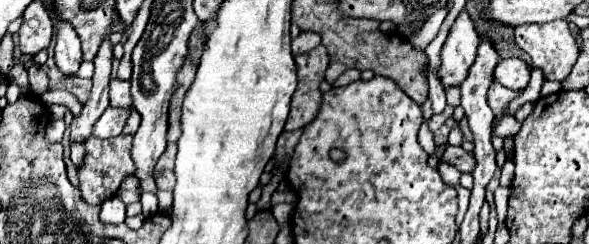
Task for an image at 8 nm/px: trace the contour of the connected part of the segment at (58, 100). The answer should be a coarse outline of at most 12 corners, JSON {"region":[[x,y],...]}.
{"region":[[66,90],[46,91],[39,98],[47,107],[66,104],[74,117],[82,110],[75,95]]}

